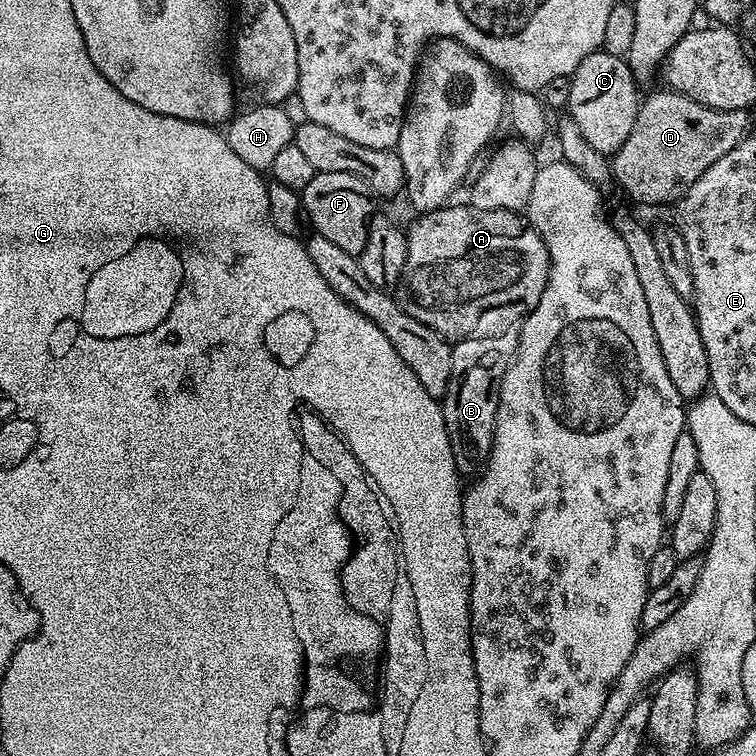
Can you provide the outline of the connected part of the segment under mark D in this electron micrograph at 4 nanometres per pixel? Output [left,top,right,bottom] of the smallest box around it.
[610,88,751,206]

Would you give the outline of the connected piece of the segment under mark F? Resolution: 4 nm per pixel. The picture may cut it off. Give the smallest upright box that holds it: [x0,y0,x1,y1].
[302,172,378,258]

